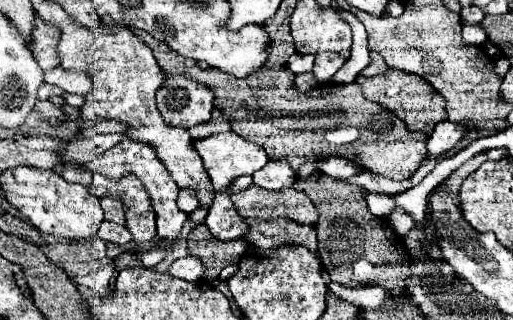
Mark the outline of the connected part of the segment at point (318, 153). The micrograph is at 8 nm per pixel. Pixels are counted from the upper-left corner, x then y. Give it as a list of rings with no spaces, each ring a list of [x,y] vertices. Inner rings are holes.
[[[137,29],[133,33],[141,41],[145,41],[145,45],[153,51],[153,55],[155,55],[155,59],[157,59],[157,63],[165,75],[179,73],[179,75],[193,77],[201,83],[207,83],[207,87],[215,95],[215,107],[221,109],[225,113],[225,117],[231,121],[231,129],[237,135],[249,139],[251,143],[263,147],[267,151],[269,159],[289,161],[295,171],[307,161],[321,161],[321,159],[331,157],[331,153],[333,153],[337,157],[345,157],[345,159],[353,161],[355,165],[359,165],[367,171],[373,171],[373,173],[383,175],[383,177],[393,179],[393,181],[401,181],[401,179],[409,177],[415,171],[415,167],[425,159],[427,135],[423,135],[419,131],[409,131],[397,115],[393,115],[391,111],[365,99],[361,93],[361,87],[357,83],[349,83],[349,85],[323,83],[323,85],[317,85],[315,89],[311,89],[307,93],[297,93],[291,89],[295,85],[295,81],[291,79],[291,71],[285,67],[283,69],[267,69],[265,67],[265,69],[261,69],[261,73],[255,73],[253,77],[247,77],[245,81],[237,81],[235,77],[221,73],[221,69],[213,69],[213,67],[201,69],[193,59],[181,57],[179,53],[171,51],[169,45],[165,45],[163,41],[157,41],[155,37],[151,37],[149,33],[145,33],[141,29]]]

